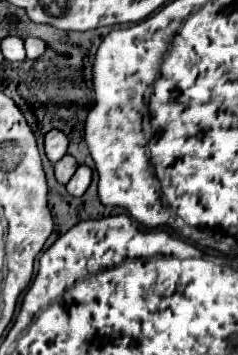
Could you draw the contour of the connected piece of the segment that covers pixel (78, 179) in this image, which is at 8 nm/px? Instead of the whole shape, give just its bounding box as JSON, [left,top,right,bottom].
[67,164,91,196]

